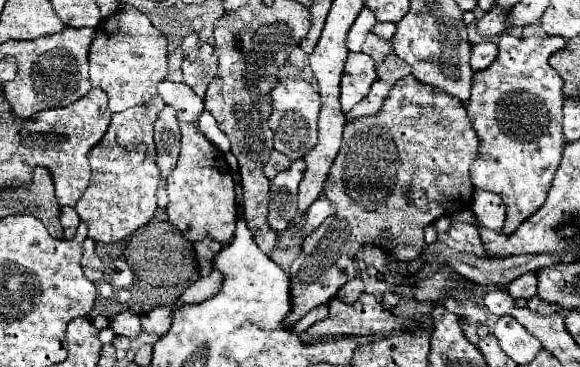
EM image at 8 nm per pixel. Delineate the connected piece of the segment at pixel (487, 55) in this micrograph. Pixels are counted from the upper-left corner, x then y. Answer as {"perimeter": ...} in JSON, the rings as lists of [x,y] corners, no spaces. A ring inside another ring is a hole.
{"perimeter":[[[484,41],[480,45],[472,45],[470,65],[472,65],[474,71],[482,71],[482,69],[492,65],[496,55],[498,55],[498,47],[494,43],[490,43],[490,41]]]}

